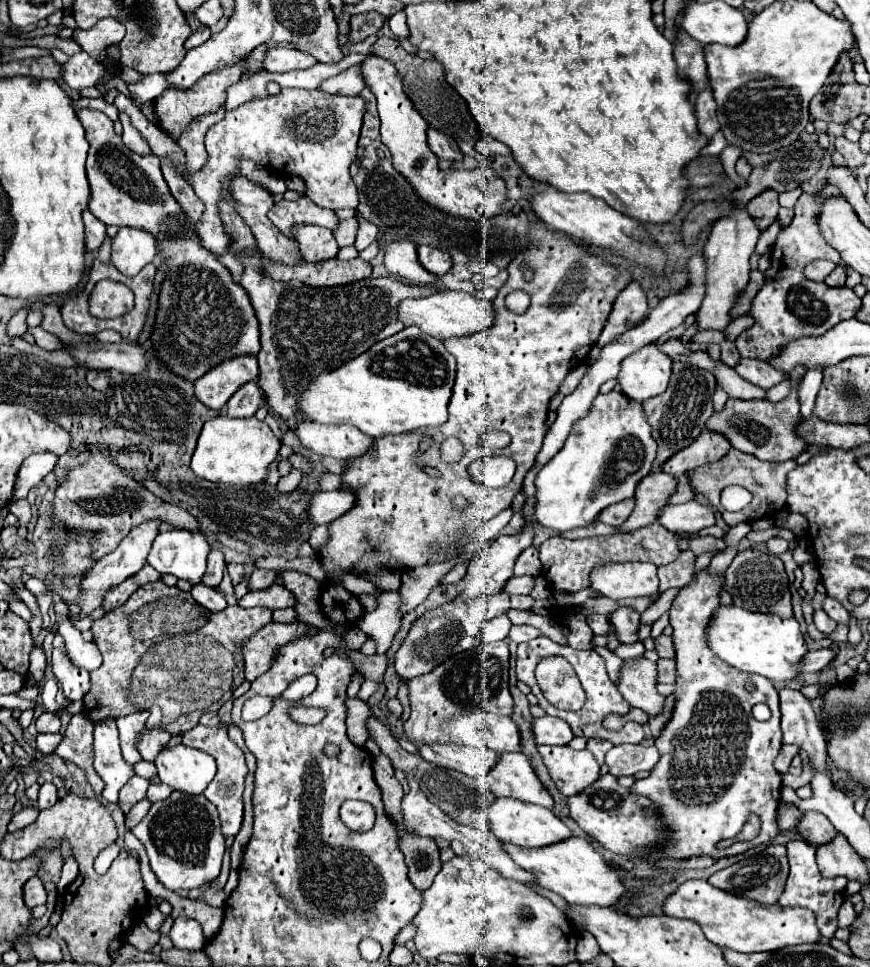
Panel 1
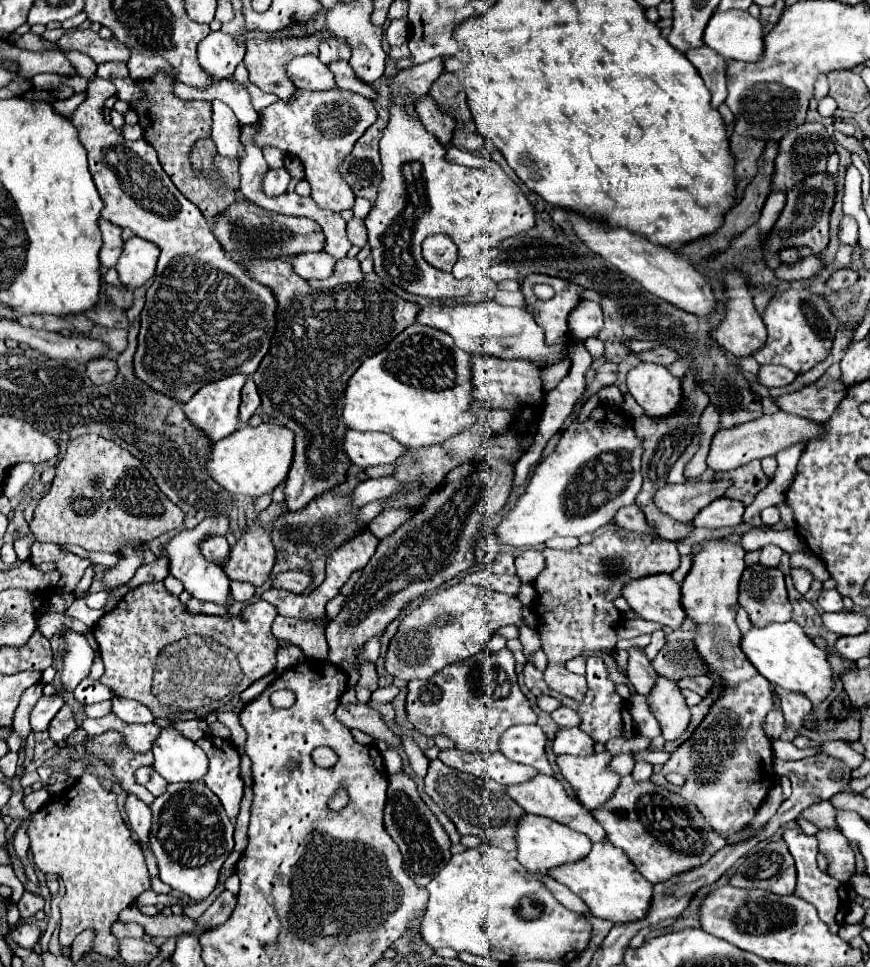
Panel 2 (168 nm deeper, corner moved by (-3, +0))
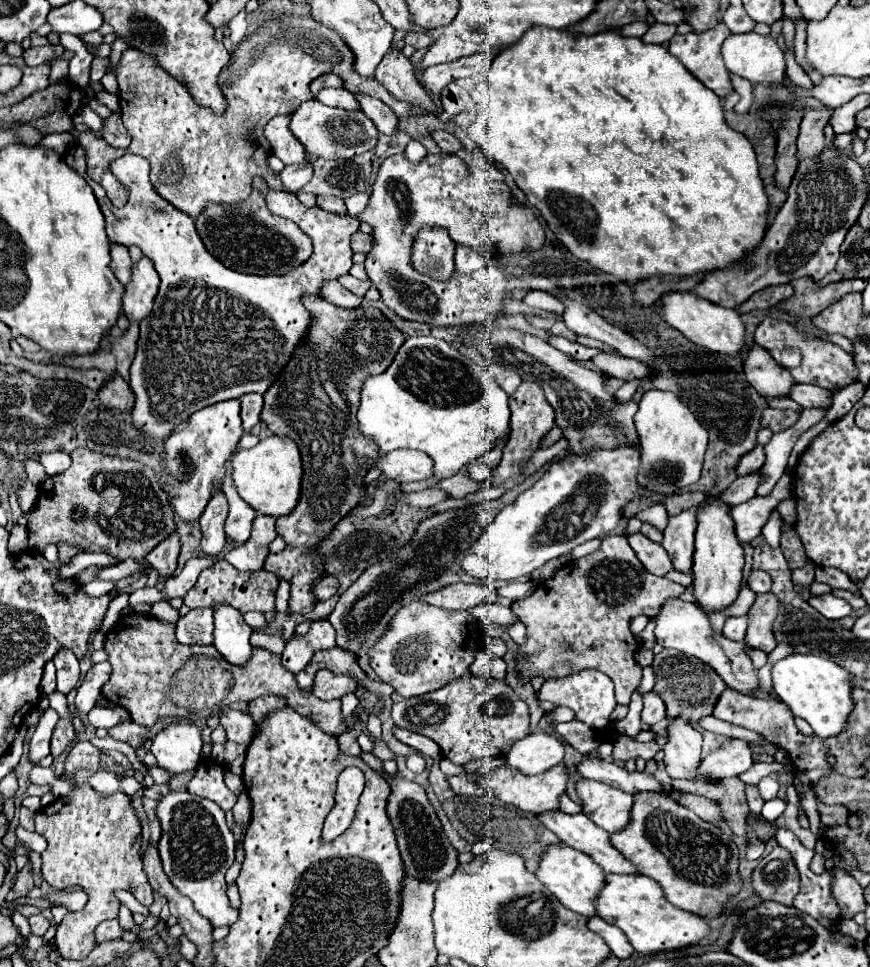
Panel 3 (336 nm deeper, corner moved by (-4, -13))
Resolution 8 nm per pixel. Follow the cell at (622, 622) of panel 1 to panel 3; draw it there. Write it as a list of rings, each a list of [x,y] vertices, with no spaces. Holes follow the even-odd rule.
[[[647,692],[643,696],[643,712],[641,712],[641,720],[647,726],[653,726],[655,722],[665,718],[665,702],[661,700],[661,696],[655,696],[655,692]]]

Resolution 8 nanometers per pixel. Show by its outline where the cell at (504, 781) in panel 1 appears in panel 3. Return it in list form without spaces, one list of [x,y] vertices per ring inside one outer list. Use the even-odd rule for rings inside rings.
[[[541,812],[537,820],[545,824],[559,840],[569,844],[575,850],[585,852],[591,856],[605,872],[633,872],[637,874],[635,866],[623,858],[623,854],[611,846],[609,832],[593,824],[583,812],[579,814],[565,814],[565,812]]]

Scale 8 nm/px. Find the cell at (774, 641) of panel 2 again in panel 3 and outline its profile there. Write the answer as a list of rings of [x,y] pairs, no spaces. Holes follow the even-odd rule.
[[[791,654],[773,664],[771,676],[773,690],[781,698],[781,702],[791,708],[793,716],[801,716],[803,720],[807,720],[817,736],[829,738],[837,736],[843,730],[847,716],[853,708],[849,686],[851,674],[845,668],[813,654]]]

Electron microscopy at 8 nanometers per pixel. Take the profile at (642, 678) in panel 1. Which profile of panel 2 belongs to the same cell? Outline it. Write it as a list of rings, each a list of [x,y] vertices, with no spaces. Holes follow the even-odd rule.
[[[658,677],[652,695],[648,695],[648,705],[654,717],[660,721],[662,737],[666,741],[678,739],[690,725],[690,709],[680,693],[680,687],[670,679]]]

